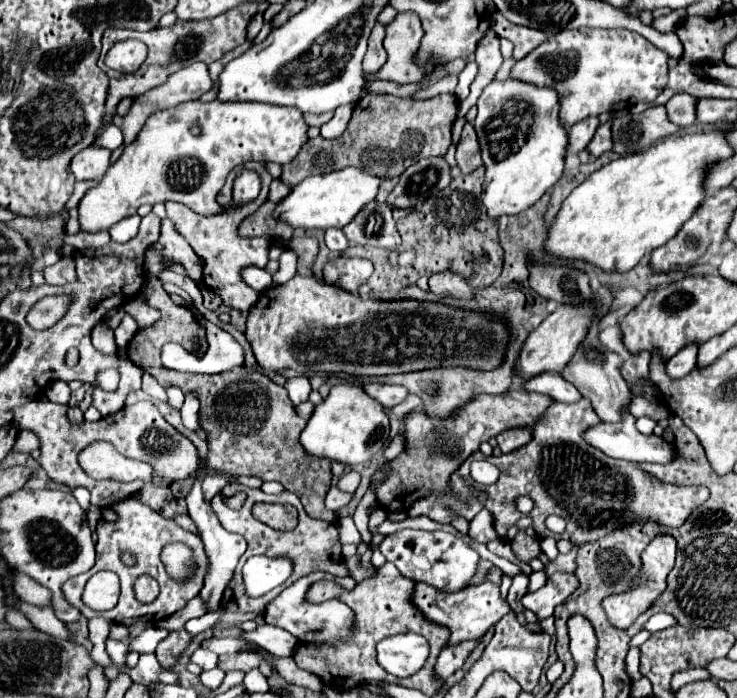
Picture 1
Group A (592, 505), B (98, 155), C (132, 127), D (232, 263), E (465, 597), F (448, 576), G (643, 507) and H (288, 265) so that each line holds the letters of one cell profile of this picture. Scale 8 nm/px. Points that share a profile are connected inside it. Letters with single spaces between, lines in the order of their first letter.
A G
B
C
D
E
F
H

